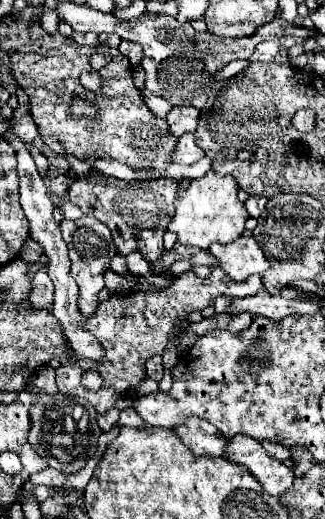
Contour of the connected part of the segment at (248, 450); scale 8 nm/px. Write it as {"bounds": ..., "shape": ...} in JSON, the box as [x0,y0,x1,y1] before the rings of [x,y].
{"bounds":[223,435,293,497],"shape":[[[235,435],[227,443],[223,455],[233,463],[245,465],[271,497],[285,493],[285,489],[289,489],[289,485],[293,483],[291,469],[269,457],[261,443],[253,441],[247,435]]]}

